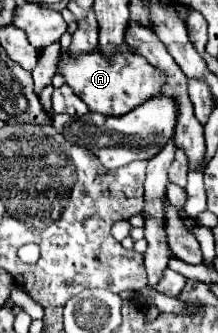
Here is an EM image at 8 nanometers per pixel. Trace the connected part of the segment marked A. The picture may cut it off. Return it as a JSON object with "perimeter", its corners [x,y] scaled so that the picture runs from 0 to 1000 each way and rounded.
{"perimeter":[[[583,135],[509,177],[482,177],[454,147],[362,171],[280,171],[271,213],[298,231],[298,249],[390,303],[390,315],[417,333],[472,345],[573,345],[674,297],[720,291],[757,243],[748,225],[729,225],[647,165],[610,159]]]}

